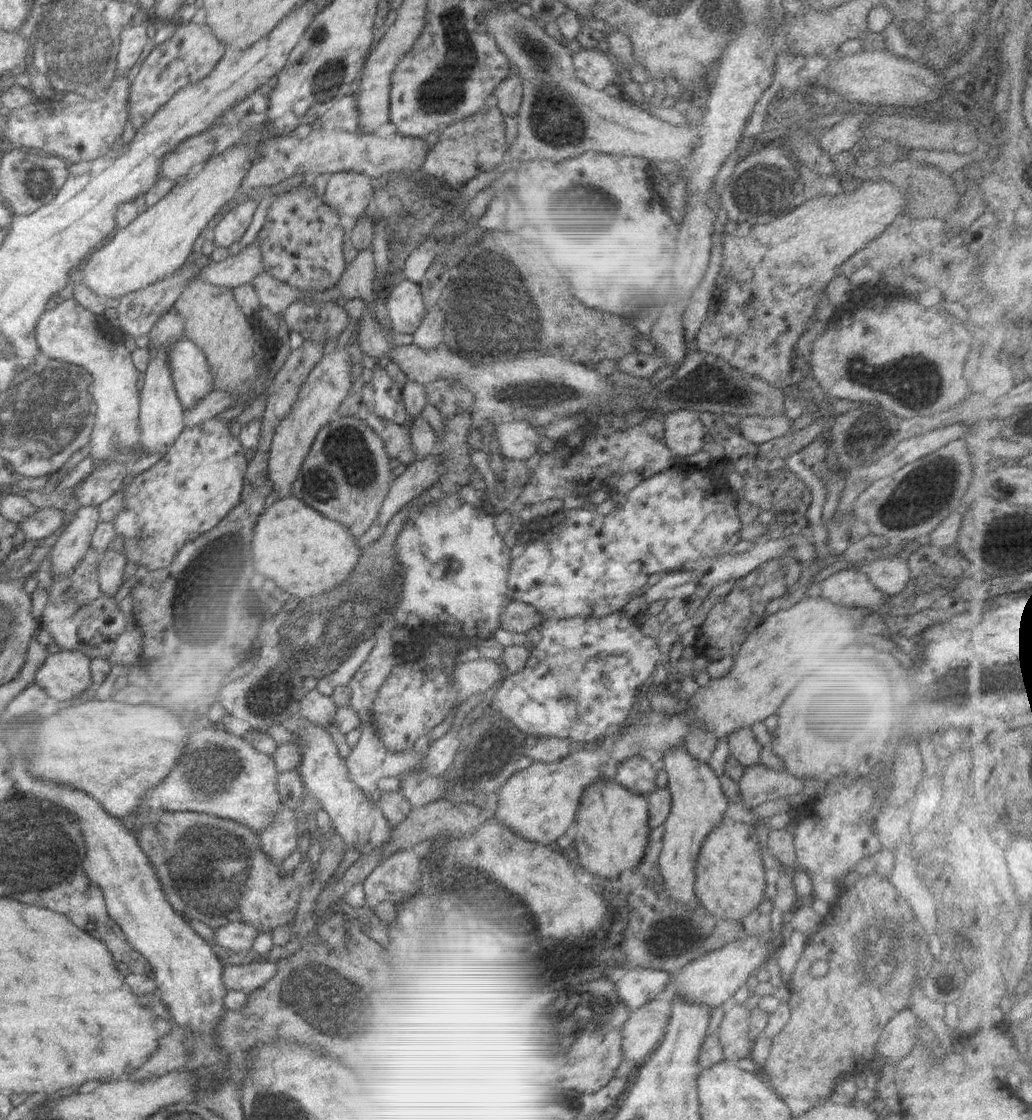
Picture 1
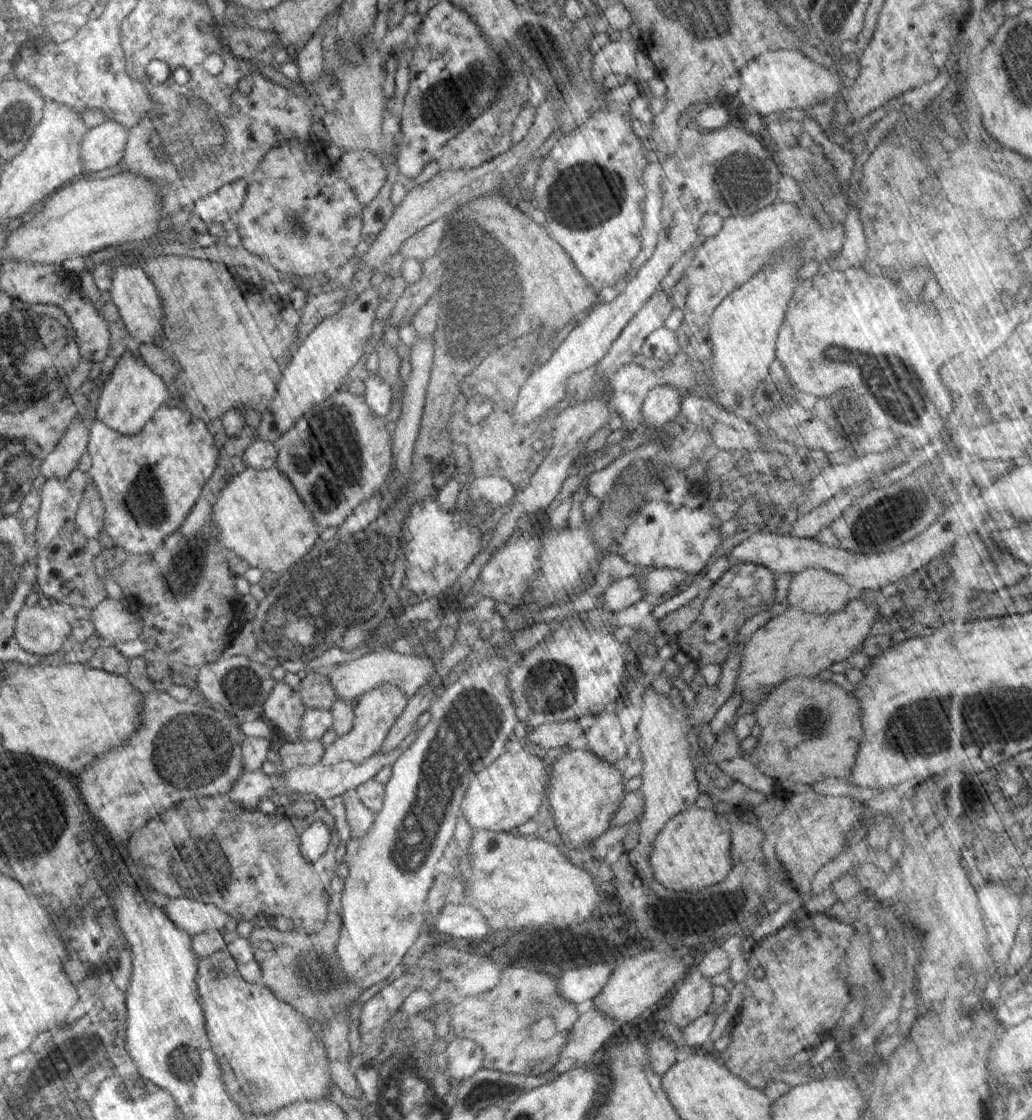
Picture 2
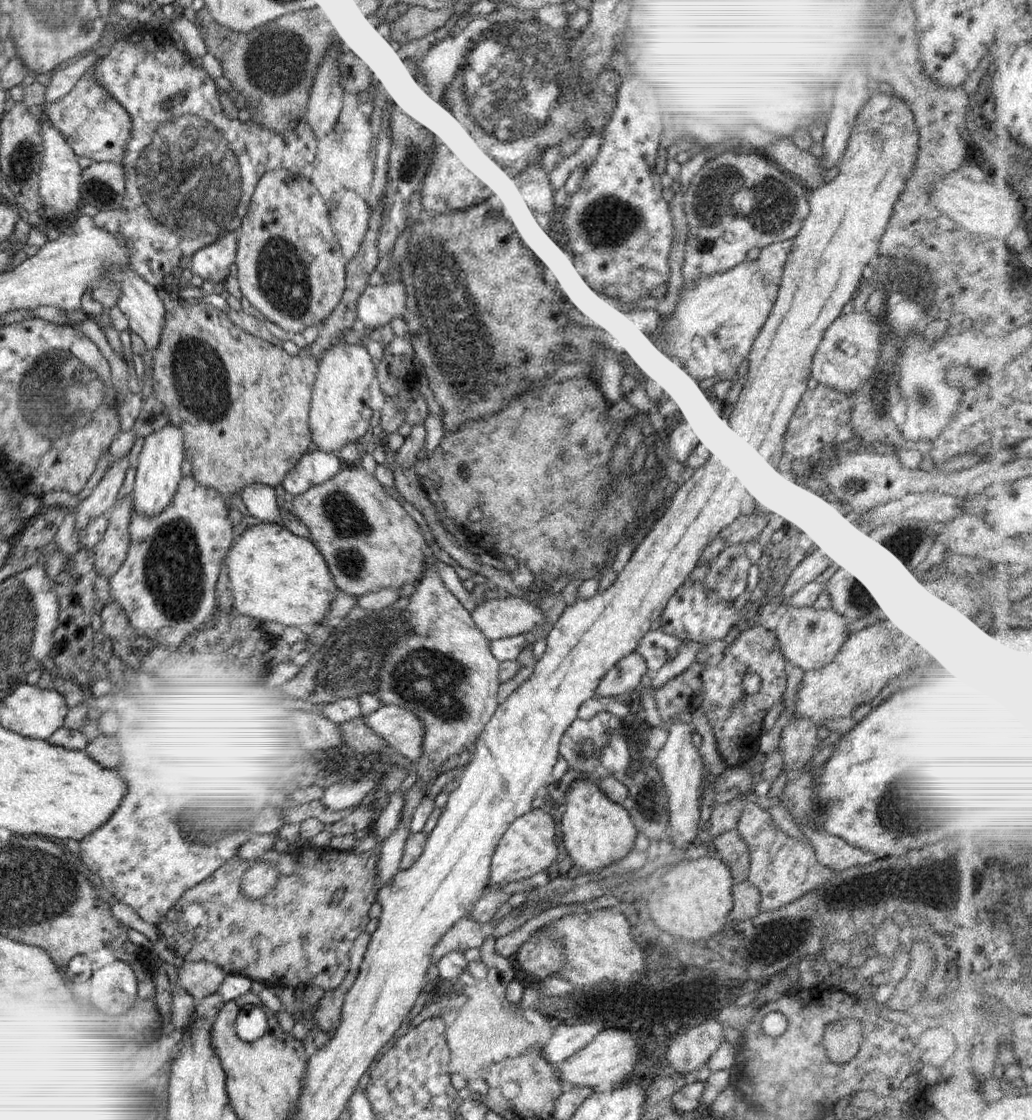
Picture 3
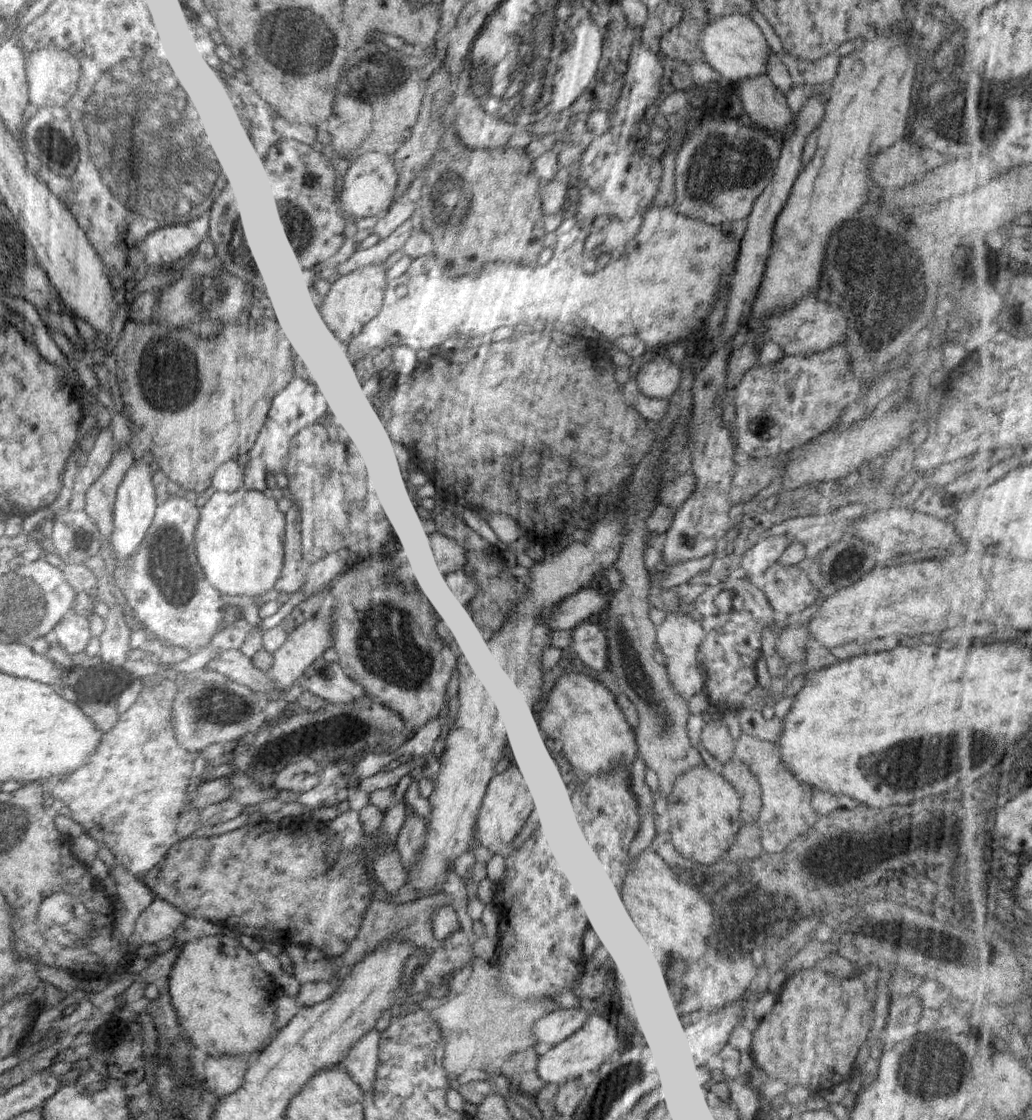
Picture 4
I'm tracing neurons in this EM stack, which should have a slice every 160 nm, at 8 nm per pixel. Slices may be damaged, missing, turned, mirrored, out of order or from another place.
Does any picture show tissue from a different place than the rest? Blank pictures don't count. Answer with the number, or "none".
none

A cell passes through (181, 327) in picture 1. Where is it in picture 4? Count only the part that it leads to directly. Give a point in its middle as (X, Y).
(135, 504)

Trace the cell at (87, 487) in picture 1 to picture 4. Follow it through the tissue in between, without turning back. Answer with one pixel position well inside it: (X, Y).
(16, 419)

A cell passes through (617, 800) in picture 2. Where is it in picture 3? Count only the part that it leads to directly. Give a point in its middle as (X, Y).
(595, 832)

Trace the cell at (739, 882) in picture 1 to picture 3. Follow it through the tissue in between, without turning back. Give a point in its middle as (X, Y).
(691, 902)

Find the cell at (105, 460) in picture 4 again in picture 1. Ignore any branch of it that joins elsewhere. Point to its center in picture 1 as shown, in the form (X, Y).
(82, 620)

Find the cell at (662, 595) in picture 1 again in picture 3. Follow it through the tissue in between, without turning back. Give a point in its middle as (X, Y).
(625, 678)

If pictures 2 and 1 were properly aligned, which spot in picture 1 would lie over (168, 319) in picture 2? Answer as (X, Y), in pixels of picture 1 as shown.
(189, 361)

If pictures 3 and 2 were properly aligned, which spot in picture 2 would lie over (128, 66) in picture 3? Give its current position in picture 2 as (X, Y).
(127, 25)

